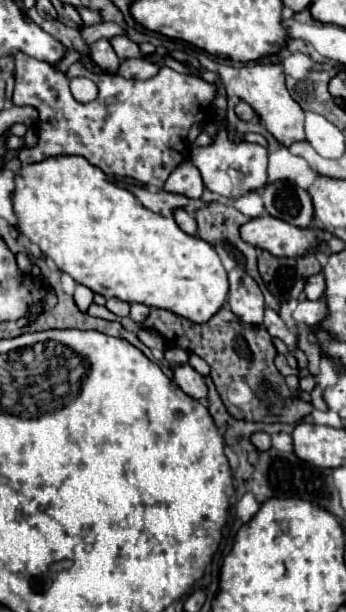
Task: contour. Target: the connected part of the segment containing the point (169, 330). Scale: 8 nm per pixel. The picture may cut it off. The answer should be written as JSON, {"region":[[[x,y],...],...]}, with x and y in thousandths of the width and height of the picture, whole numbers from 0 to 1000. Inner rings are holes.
{"region":[[[442,502],[436,515],[419,521],[413,534],[460,541],[483,560],[517,564],[517,567],[540,570],[546,577],[569,577],[581,587],[592,587],[610,600],[610,619],[616,619],[656,672],[685,685],[766,688],[766,691],[801,691],[801,688],[806,691],[858,691],[858,688],[876,688],[876,681],[887,681],[905,672],[899,658],[870,655],[864,649],[853,649],[835,639],[818,613],[801,606],[801,600],[789,593],[801,574],[783,560],[783,547],[772,544],[772,538],[754,531],[749,534],[702,531],[662,505],[639,505],[610,525],[569,531],[494,508]],[[679,619],[708,623],[731,639],[731,655],[714,665],[679,665],[656,655],[656,623],[679,623]]]}

